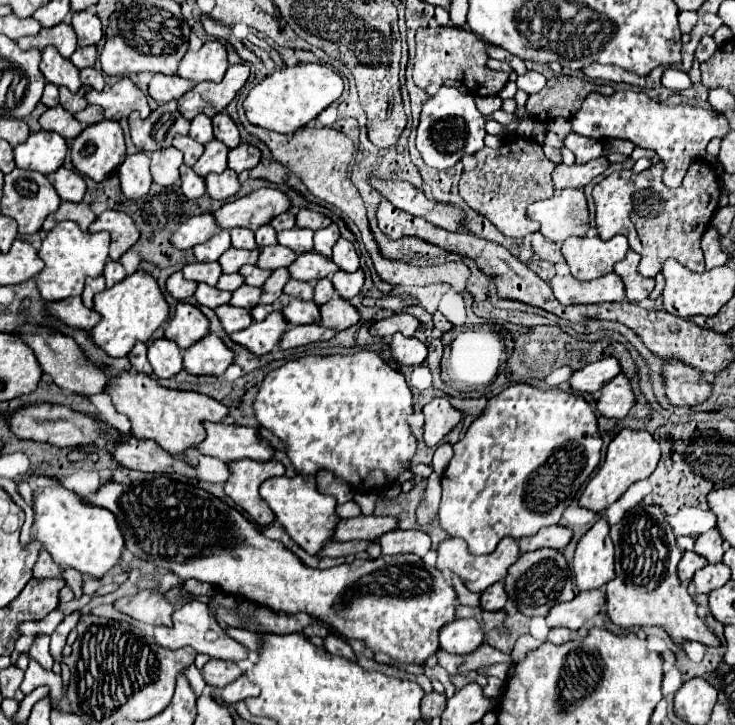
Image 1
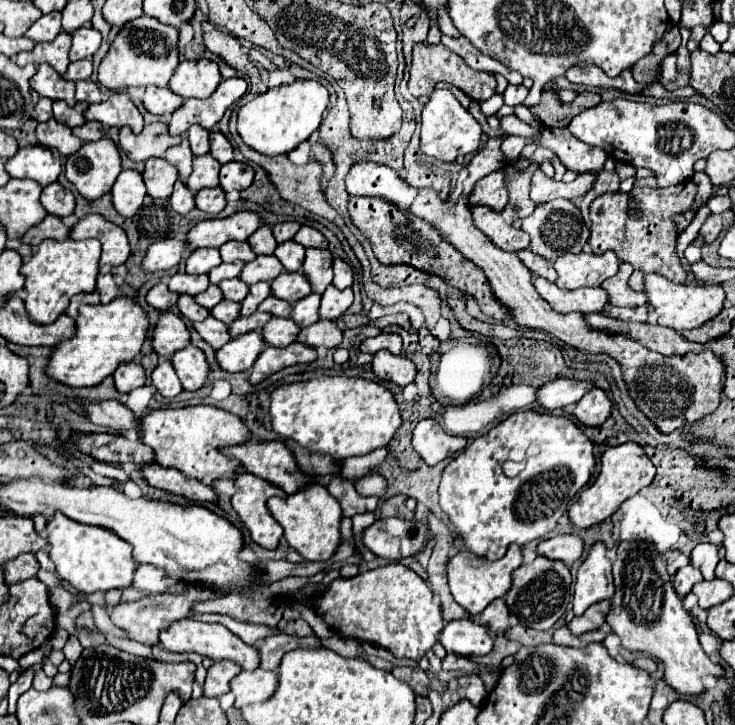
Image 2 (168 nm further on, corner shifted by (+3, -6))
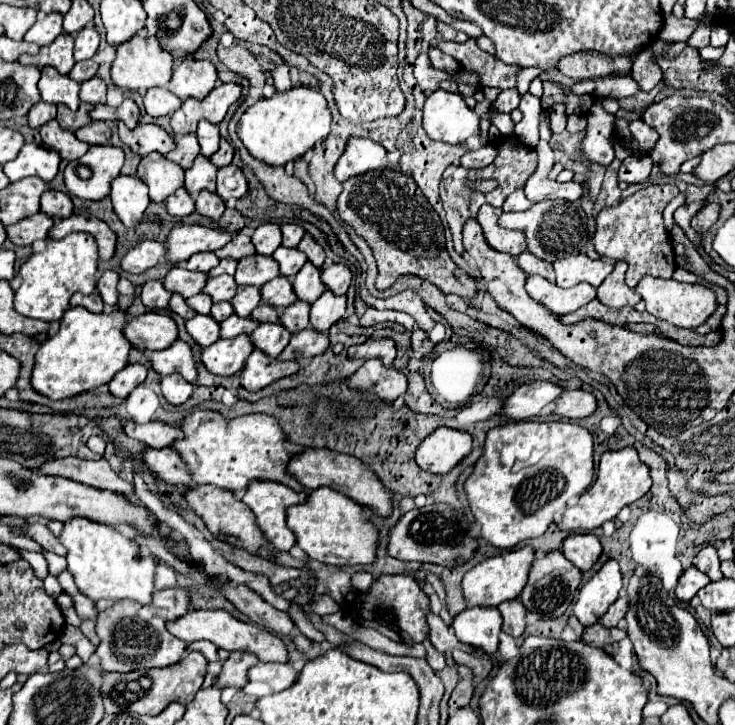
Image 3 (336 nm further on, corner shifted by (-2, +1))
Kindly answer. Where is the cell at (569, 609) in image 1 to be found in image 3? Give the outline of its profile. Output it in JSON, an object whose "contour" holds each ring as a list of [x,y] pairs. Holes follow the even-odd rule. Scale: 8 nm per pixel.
{"contour":[[[622,596],[612,604],[612,608],[608,608],[608,612],[604,614],[604,620],[600,620],[600,624],[606,628],[614,628],[626,616],[626,612],[628,612],[628,598]]]}

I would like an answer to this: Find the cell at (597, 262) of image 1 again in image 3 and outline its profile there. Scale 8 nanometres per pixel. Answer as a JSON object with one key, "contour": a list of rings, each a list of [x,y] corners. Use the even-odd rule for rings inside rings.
{"contour":[[[584,254],[578,256],[566,256],[554,262],[554,272],[556,272],[556,284],[560,288],[572,288],[580,282],[588,282],[594,288],[598,288],[604,278],[612,272],[612,262],[610,260],[590,260]]]}

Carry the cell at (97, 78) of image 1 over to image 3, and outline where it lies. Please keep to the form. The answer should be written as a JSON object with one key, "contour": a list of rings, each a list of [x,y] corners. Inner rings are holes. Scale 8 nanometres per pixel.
{"contour":[[[90,78],[80,84],[80,100],[88,104],[106,104],[106,84],[100,78]]]}

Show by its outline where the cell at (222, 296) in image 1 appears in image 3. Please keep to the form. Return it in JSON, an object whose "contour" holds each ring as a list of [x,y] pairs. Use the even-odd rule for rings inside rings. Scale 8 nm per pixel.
{"contour":[[[172,294],[170,302],[168,302],[168,310],[182,316],[184,320],[190,320],[192,316],[196,316],[196,312],[192,312],[192,308],[186,306],[186,300],[182,296],[176,296],[176,294]]]}

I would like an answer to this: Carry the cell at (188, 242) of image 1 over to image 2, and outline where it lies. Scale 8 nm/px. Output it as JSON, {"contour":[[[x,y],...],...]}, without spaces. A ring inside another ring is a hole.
{"contour":[[[163,239],[153,243],[147,249],[147,255],[143,259],[145,271],[165,271],[177,265],[183,255],[189,251],[189,243],[185,239]]]}

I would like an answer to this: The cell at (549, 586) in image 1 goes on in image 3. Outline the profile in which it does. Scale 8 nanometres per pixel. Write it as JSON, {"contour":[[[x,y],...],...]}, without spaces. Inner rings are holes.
{"contour":[[[554,550],[554,552],[546,554],[544,558],[534,560],[528,584],[518,600],[530,612],[540,614],[542,618],[556,618],[556,616],[562,616],[566,612],[566,608],[570,606],[570,602],[574,600],[574,594],[580,586],[580,580],[582,580],[582,572],[574,564],[570,564],[560,550]]]}

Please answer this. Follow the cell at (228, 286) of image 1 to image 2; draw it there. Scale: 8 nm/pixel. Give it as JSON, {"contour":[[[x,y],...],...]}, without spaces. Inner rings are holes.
{"contour":[[[209,285],[207,291],[203,291],[195,297],[195,301],[207,309],[213,309],[221,299],[223,299],[223,291],[219,289],[219,285]]]}

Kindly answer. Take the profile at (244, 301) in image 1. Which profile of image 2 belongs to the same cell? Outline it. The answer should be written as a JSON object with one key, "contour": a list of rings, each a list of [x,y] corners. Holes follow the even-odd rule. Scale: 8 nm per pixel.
{"contour":[[[223,299],[219,305],[215,305],[215,307],[211,309],[211,315],[229,325],[229,323],[233,323],[233,321],[239,317],[239,309],[241,309],[241,303]]]}

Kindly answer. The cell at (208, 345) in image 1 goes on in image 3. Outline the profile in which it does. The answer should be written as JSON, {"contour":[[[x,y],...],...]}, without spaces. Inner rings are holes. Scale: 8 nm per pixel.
{"contour":[[[176,340],[174,344],[170,344],[166,350],[160,352],[152,352],[150,354],[150,366],[156,374],[160,374],[162,378],[178,372],[186,382],[194,382],[198,372],[196,372],[196,364],[192,360],[192,350],[186,342]]]}

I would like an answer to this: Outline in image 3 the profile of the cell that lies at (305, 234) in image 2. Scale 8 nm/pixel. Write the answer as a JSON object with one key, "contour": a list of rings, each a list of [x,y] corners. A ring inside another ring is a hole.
{"contour":[[[306,234],[306,236],[304,236],[304,240],[300,242],[298,250],[300,250],[300,252],[304,252],[304,254],[306,254],[306,258],[308,258],[308,262],[312,262],[316,268],[322,268],[322,266],[324,266],[324,258],[326,258],[326,254],[324,254],[322,246],[320,246],[320,244],[316,244],[316,242],[314,242],[314,238],[312,238],[310,234]]]}

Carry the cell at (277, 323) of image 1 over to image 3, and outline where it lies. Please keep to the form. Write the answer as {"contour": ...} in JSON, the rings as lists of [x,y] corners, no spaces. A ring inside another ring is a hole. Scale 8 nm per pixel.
{"contour":[[[236,336],[232,340],[218,340],[212,346],[204,348],[200,354],[200,362],[208,372],[216,376],[232,376],[240,368],[244,368],[244,360],[248,352],[252,352],[252,344],[248,344],[248,336]]]}

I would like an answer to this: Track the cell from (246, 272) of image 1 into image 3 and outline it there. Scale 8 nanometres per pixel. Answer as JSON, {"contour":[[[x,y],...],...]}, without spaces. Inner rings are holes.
{"contour":[[[224,274],[218,278],[208,278],[204,288],[204,294],[208,294],[212,298],[212,302],[222,302],[222,300],[230,300],[232,292],[236,292],[236,282],[232,276]]]}

